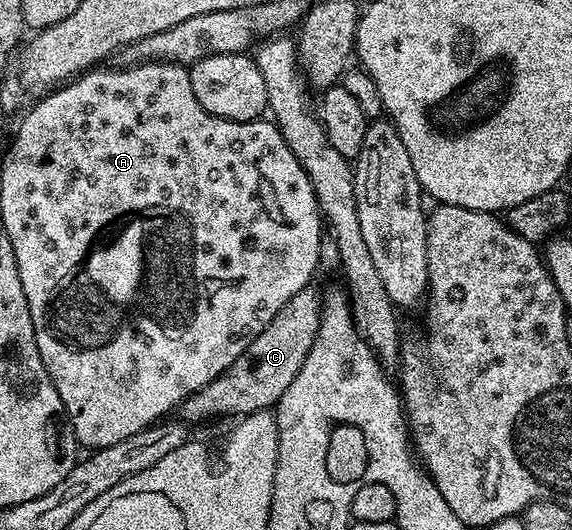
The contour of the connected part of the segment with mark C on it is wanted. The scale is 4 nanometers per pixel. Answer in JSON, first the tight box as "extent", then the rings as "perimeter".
{"extent":[183,284,323,424],"perimeter":[[[313,284],[303,287],[246,348],[245,355],[237,358],[232,366],[208,386],[184,401],[183,418],[186,423],[193,424],[229,414],[251,415],[272,409],[279,402],[281,395],[289,388],[293,378],[304,365],[305,358],[319,335],[323,298],[318,295],[315,287]]]}

